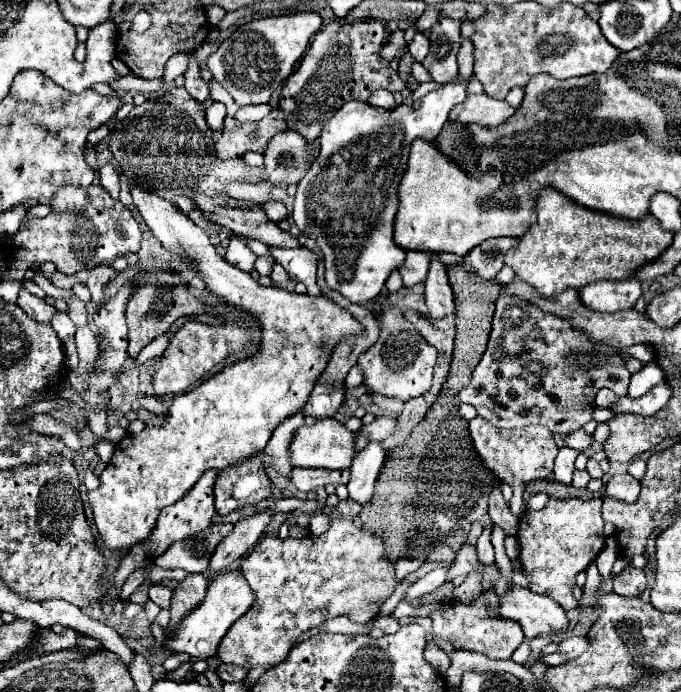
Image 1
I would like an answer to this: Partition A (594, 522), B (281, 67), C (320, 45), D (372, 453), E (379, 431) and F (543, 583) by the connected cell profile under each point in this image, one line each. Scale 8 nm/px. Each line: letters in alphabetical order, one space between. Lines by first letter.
A F
B
C
D
E

